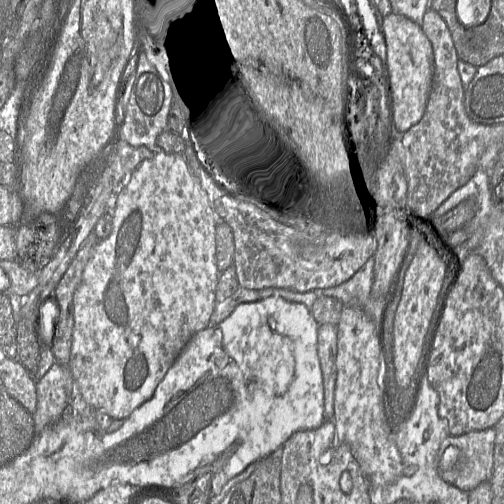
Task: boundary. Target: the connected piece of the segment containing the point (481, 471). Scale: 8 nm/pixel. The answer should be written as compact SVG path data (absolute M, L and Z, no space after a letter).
M494 427L459 436L448 435L435 457L435 468L439 476L466 492L470 492L482 482L489 481L493 470L495 437Z

